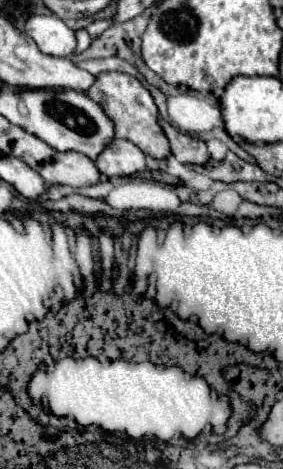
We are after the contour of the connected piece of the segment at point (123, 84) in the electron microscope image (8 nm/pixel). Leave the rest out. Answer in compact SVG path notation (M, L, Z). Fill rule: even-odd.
M102 72L96 76L96 82L86 90L86 96L98 102L104 114L114 122L114 136L126 138L134 142L144 154L162 160L170 154L168 138L158 126L158 108L150 96L150 92L130 74L122 72Z

